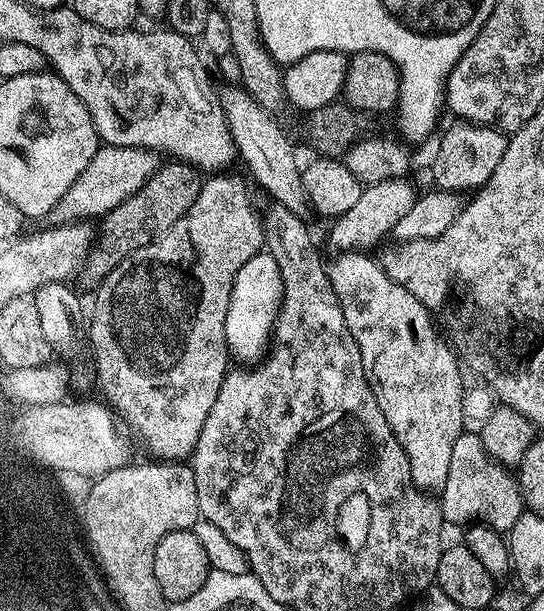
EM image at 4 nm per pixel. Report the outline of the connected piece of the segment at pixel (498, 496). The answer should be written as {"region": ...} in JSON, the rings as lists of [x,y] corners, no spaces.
{"region":[[[465,433],[454,441],[454,450],[450,452],[450,473],[446,473],[446,485],[438,493],[438,502],[445,524],[485,523],[501,533],[508,532],[514,521],[526,511],[517,476],[488,456],[476,433]]]}

